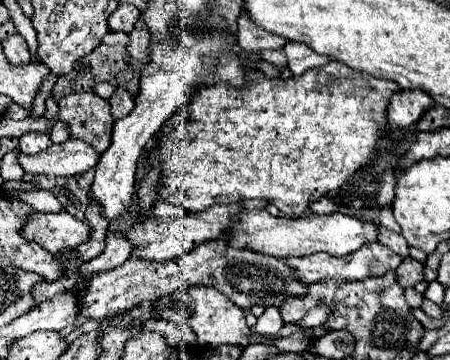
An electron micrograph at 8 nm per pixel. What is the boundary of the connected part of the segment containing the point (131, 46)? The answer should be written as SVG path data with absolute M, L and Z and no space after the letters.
M142 18L136 22L134 30L128 34L130 42L126 46L128 54L136 60L140 60L142 64L148 62L148 44L150 44L150 32L146 30L146 24L142 22Z

